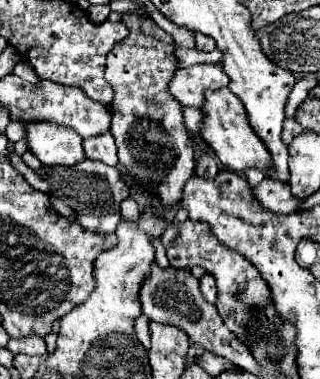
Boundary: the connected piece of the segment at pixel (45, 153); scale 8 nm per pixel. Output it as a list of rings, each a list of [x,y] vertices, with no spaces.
[[[50,121],[26,123],[24,141],[42,165],[74,165],[84,159],[82,137]]]

